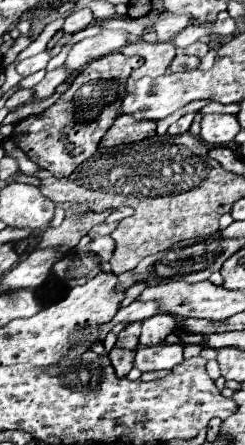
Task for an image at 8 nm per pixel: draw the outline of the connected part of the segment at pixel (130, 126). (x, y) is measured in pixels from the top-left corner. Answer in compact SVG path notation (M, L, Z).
M121 115L115 119L111 129L103 135L99 147L117 147L123 143L135 143L135 141L141 141L153 135L155 135L153 121L137 121L127 115Z

